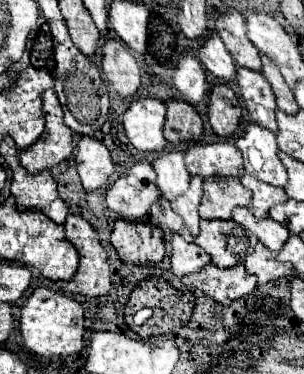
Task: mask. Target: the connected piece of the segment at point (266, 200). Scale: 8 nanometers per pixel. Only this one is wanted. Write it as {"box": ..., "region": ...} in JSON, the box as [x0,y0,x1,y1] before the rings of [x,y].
{"box":[240,174,288,220],"region":[[[244,174],[240,182],[242,182],[244,188],[248,188],[252,192],[250,210],[260,220],[262,218],[268,218],[270,206],[288,200],[288,194],[286,194],[284,188],[278,188],[278,186],[272,186],[272,184],[266,184],[266,182],[260,182],[260,180],[252,178],[250,174]]]}

